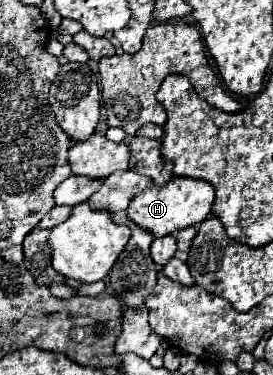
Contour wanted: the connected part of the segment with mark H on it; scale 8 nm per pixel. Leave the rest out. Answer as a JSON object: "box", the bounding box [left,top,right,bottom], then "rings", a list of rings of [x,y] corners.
{"box":[127,178,215,238],"rings":[[[173,178],[163,188],[153,186],[135,196],[135,200],[131,200],[127,208],[127,218],[135,222],[139,228],[151,232],[155,238],[163,238],[187,226],[201,224],[209,216],[213,200],[215,200],[215,190],[211,188],[211,184],[195,178]]]}

